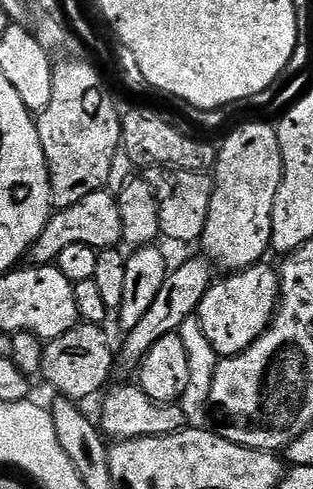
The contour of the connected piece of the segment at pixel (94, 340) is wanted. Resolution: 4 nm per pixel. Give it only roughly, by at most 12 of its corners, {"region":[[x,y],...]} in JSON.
{"region":[[77,323],[44,346],[40,373],[84,403],[108,381],[114,345]]}

